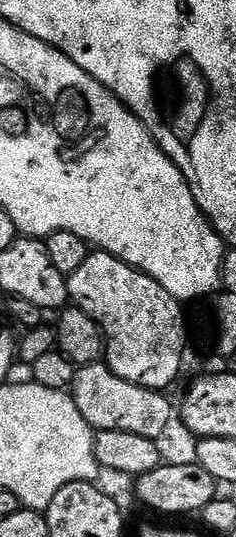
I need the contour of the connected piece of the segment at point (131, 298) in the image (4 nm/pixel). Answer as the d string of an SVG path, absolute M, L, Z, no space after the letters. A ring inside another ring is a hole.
M94 250L83 261L83 266L67 276L69 297L72 306L78 307L91 321L97 323L101 337L105 341L103 362L123 381L131 381L140 387L152 391L164 392L181 375L181 362L185 359L185 315L181 312L182 304L159 281L142 271L136 271L121 259L116 259L106 251Z

